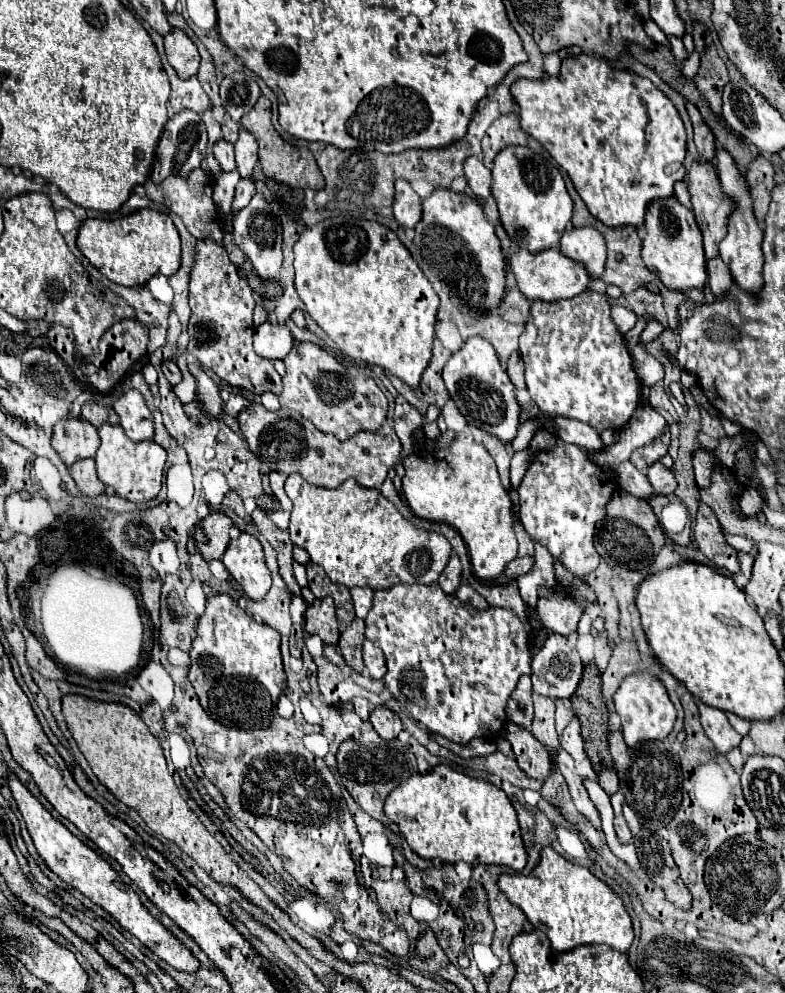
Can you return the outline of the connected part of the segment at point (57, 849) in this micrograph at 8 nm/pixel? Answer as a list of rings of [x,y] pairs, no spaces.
[[[14,774],[8,776],[8,784],[18,802],[18,808],[24,816],[24,822],[28,826],[28,832],[34,840],[38,854],[44,858],[46,866],[56,876],[60,876],[68,886],[80,890],[94,904],[102,906],[108,914],[112,914],[120,922],[122,928],[126,928],[130,934],[134,934],[146,948],[150,948],[156,956],[160,956],[172,968],[188,972],[188,974],[194,974],[200,968],[200,962],[196,960],[196,956],[146,910],[146,906],[140,902],[140,896],[132,890],[132,886],[122,882],[120,876],[116,874],[116,870],[100,854],[96,854],[80,838],[76,838],[60,820],[52,818],[52,814],[28,792],[26,786],[20,784],[20,780]]]

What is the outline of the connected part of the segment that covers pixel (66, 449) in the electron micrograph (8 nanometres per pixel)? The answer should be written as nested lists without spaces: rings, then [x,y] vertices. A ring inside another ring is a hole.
[[[64,418],[54,424],[52,448],[64,460],[66,466],[72,466],[78,460],[92,458],[100,446],[98,430],[82,418]]]

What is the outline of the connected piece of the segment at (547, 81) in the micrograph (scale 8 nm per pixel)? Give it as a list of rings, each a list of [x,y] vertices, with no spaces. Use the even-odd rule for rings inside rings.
[[[580,54],[580,56],[570,56],[562,62],[562,70],[560,76],[552,78],[542,78],[542,80],[516,80],[512,86],[512,94],[520,106],[520,124],[522,128],[536,138],[548,152],[550,156],[568,172],[576,192],[580,194],[580,198],[586,202],[590,214],[598,220],[602,220],[602,224],[610,224],[610,226],[640,226],[644,224],[644,214],[646,214],[646,206],[656,200],[656,198],[668,198],[674,194],[674,184],[678,180],[682,180],[686,176],[686,168],[684,168],[684,156],[686,156],[686,130],[682,124],[682,118],[678,114],[678,110],[674,108],[674,104],[670,104],[670,100],[658,90],[658,88],[647,78],[642,78],[632,71],[618,70],[614,66],[610,66],[606,60],[596,58],[596,56],[588,56],[588,54]]]

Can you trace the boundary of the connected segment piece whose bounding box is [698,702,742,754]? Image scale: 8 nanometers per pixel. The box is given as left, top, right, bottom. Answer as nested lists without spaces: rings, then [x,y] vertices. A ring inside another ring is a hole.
[[[698,702],[698,708],[700,708],[700,722],[702,722],[706,736],[716,744],[716,748],[722,754],[726,754],[728,750],[732,750],[740,744],[742,736],[730,726],[730,722],[722,710],[706,706],[702,702]]]

